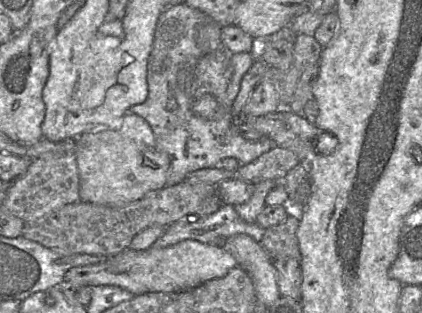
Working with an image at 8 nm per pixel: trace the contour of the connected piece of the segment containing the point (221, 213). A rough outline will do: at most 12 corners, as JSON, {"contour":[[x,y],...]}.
{"contour":[[234,205],[186,215],[169,224],[151,247],[184,240],[208,244],[265,230],[245,222]]}

